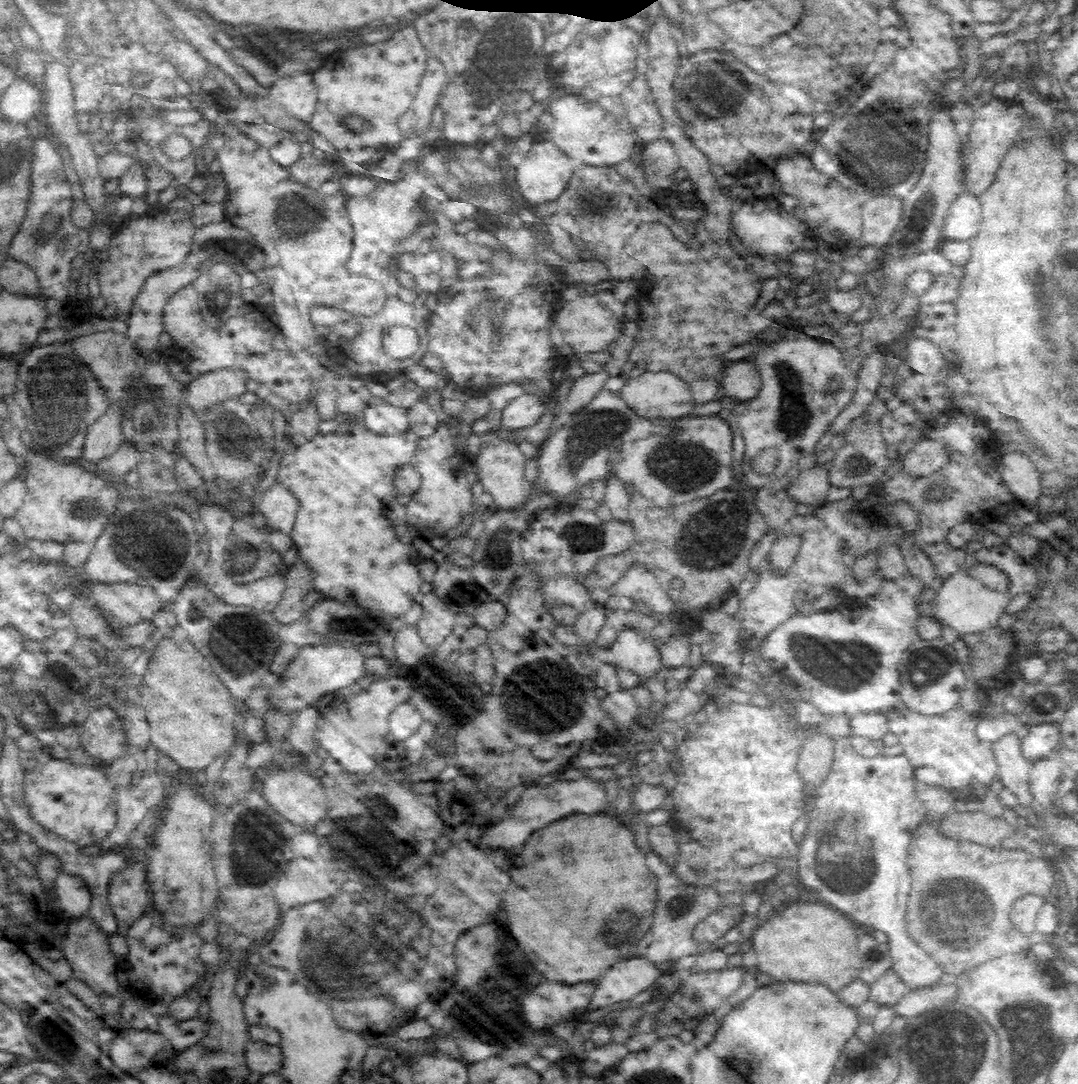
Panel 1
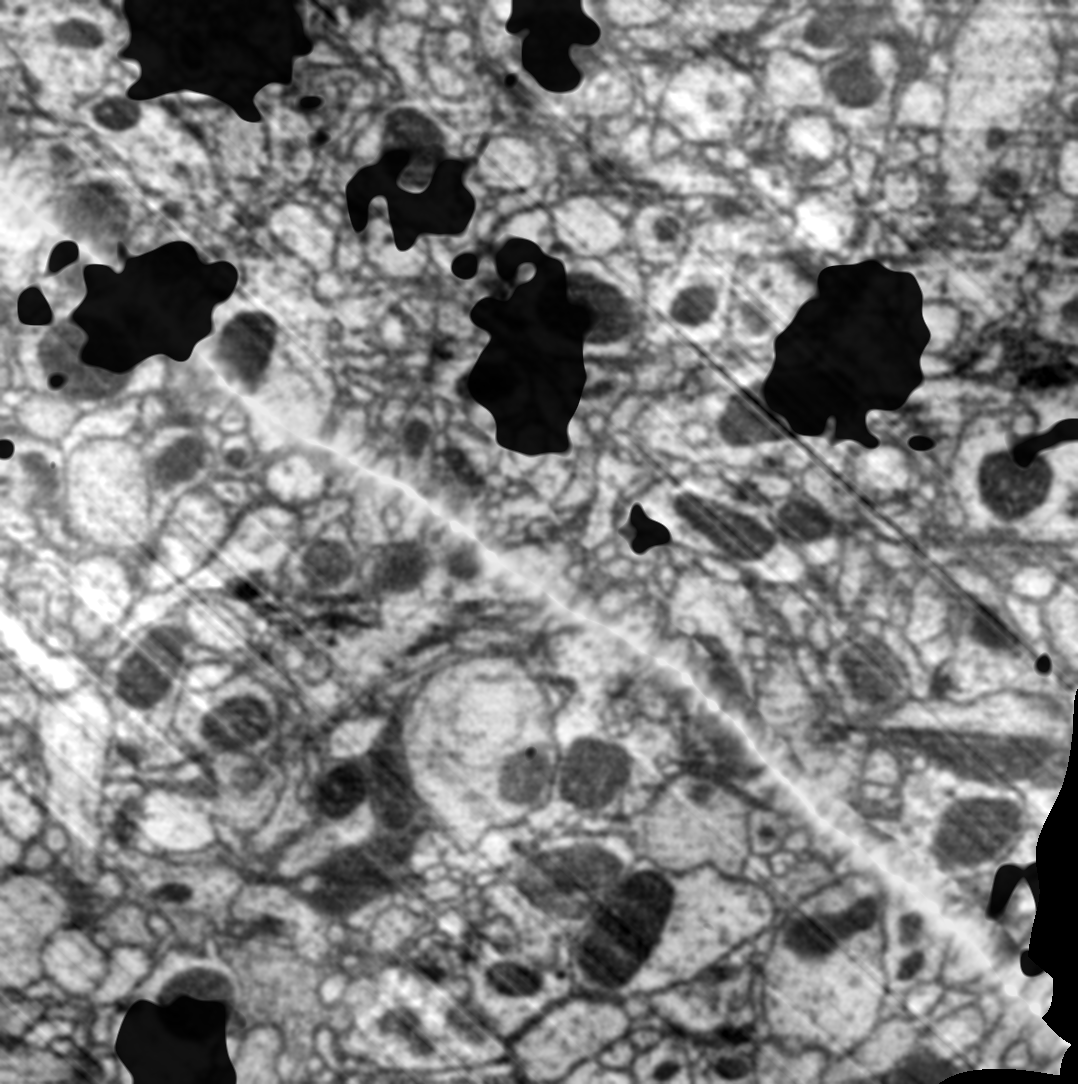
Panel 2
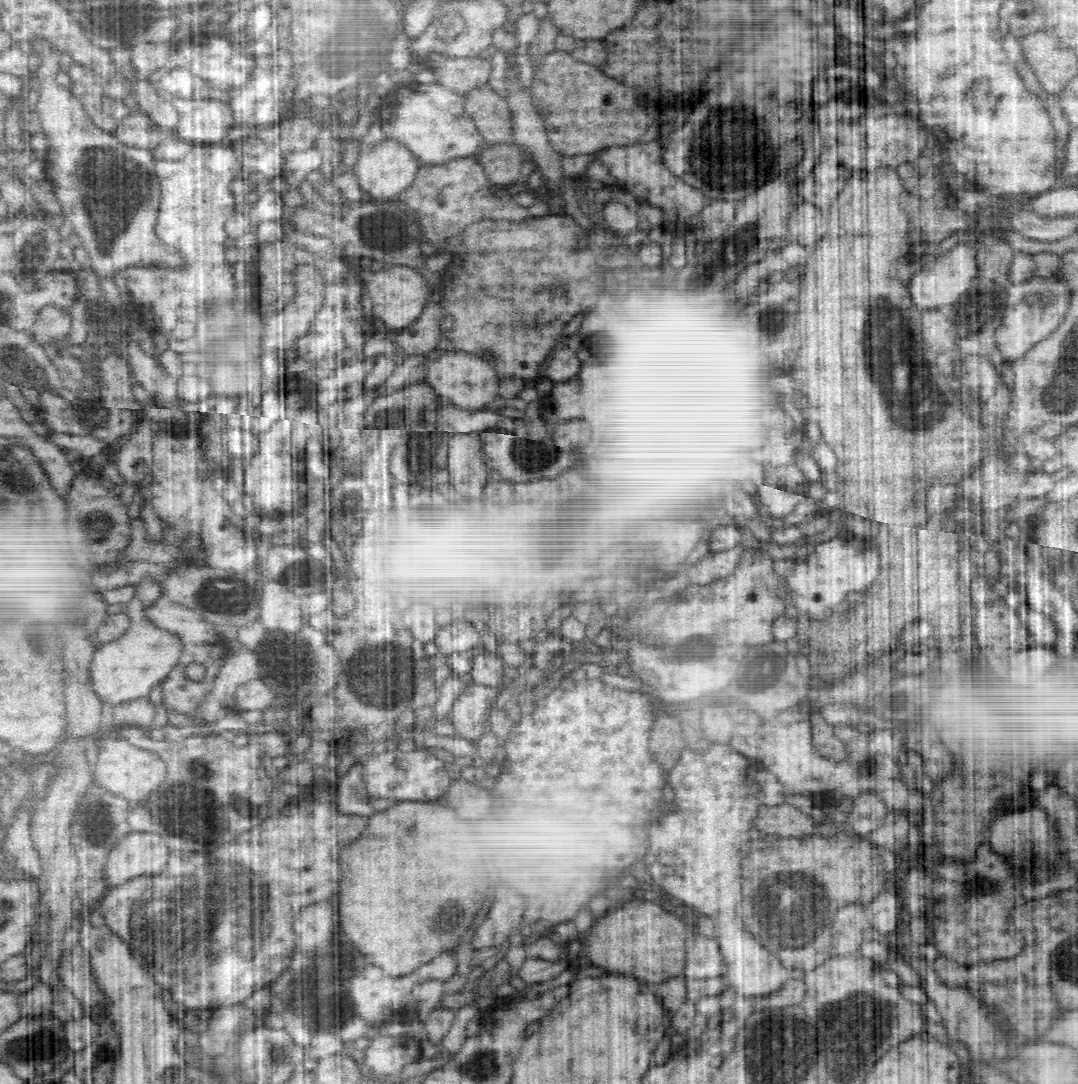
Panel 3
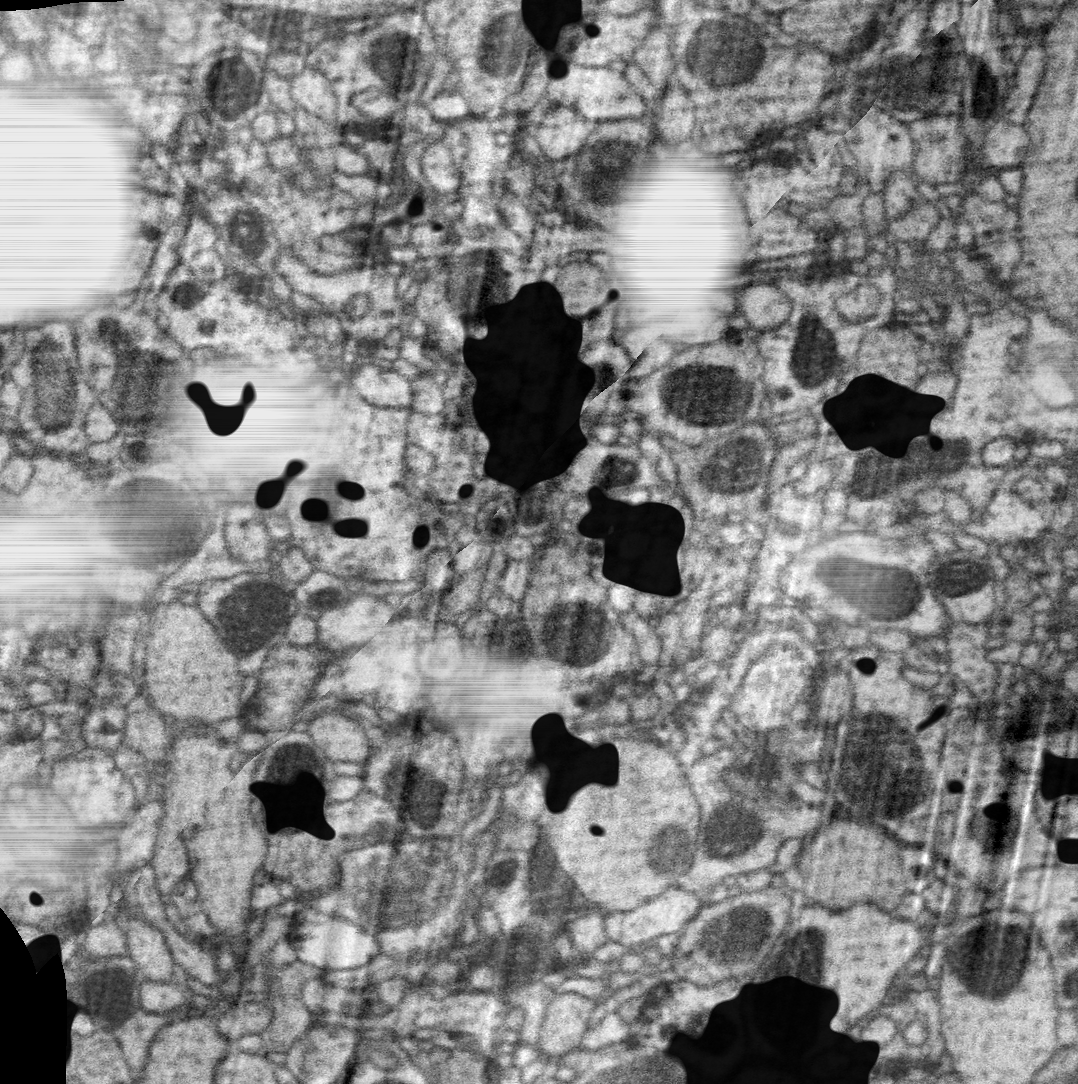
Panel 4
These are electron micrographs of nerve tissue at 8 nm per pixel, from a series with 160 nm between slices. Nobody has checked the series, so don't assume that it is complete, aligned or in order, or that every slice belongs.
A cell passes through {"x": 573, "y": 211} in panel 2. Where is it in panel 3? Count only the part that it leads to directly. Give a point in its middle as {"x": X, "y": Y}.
{"x": 469, "y": 383}

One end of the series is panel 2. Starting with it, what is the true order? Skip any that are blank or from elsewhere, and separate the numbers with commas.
2, 4, 1, 3

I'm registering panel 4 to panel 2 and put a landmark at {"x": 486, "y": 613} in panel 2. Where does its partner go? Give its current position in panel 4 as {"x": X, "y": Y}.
{"x": 611, "y": 685}

